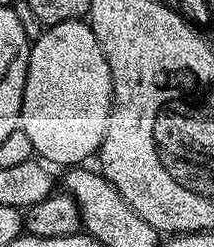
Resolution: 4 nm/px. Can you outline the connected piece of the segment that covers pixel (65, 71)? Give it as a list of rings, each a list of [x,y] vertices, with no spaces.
[[[82,19],[64,21],[55,27],[45,28],[42,34],[33,40],[30,64],[26,70],[20,129],[28,133],[32,149],[39,160],[50,165],[59,163],[62,169],[85,164],[85,159],[89,155],[90,158],[97,156],[98,149],[102,146],[104,133],[108,129],[110,101],[113,97],[114,86],[108,61],[100,49],[100,41],[96,41],[96,33],[92,33],[89,22]]]

